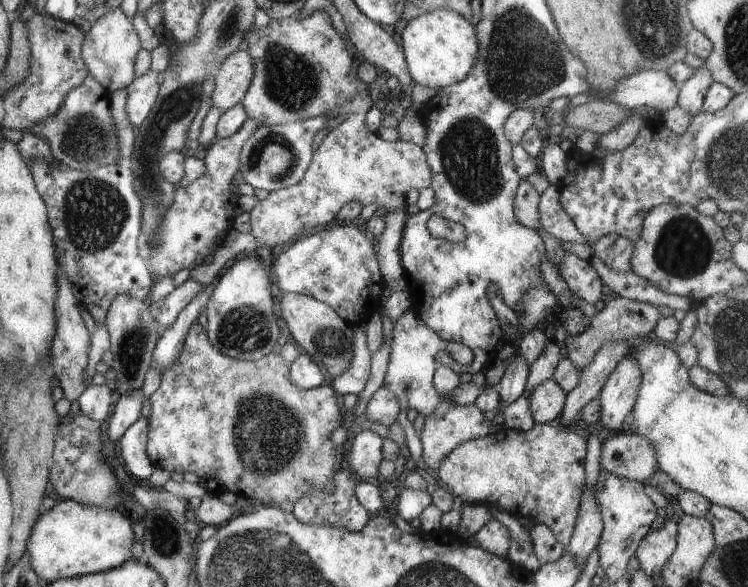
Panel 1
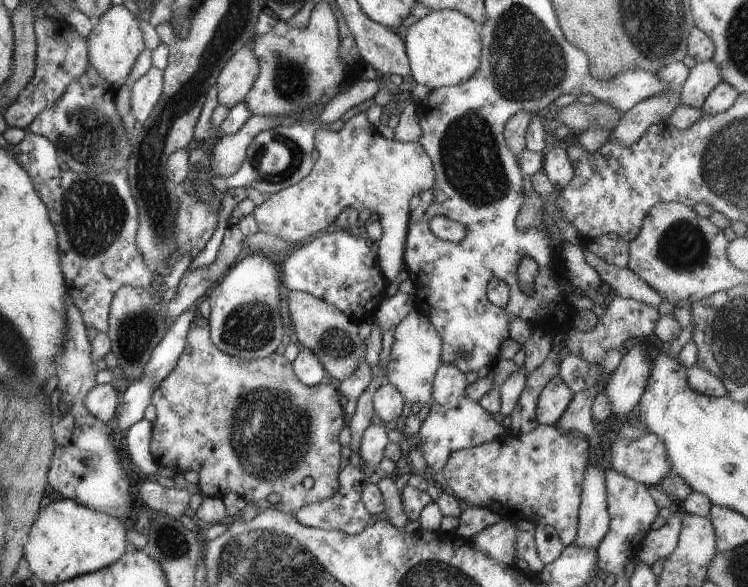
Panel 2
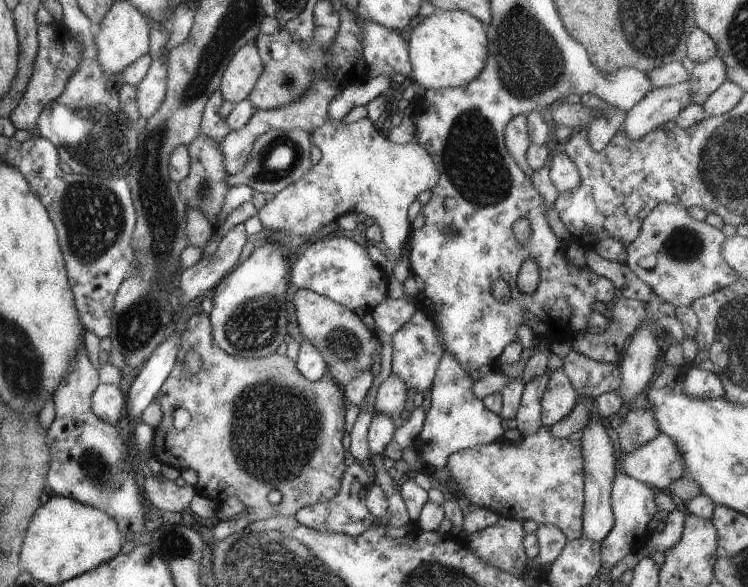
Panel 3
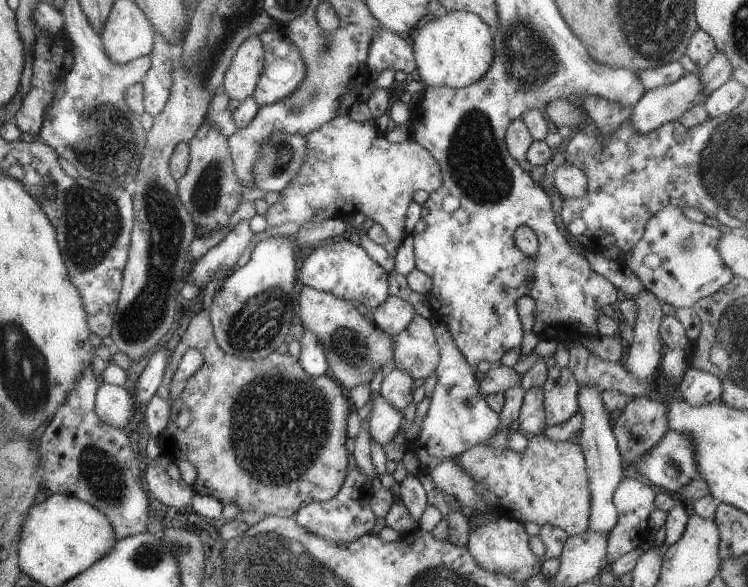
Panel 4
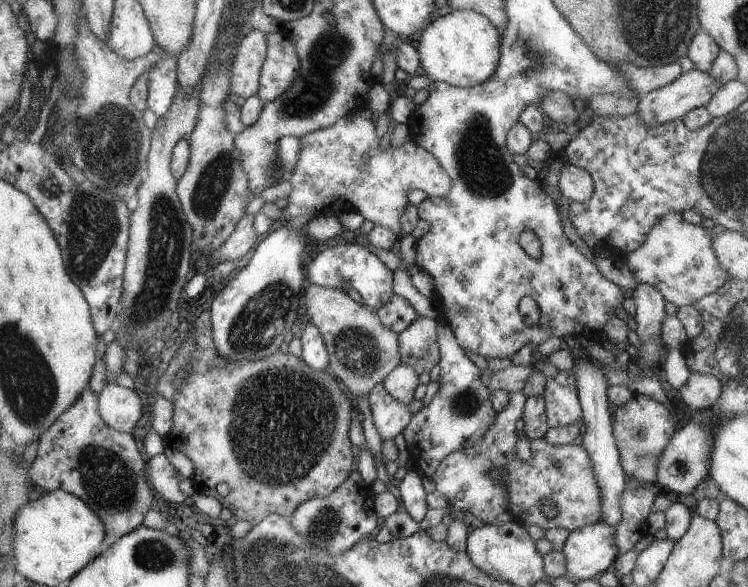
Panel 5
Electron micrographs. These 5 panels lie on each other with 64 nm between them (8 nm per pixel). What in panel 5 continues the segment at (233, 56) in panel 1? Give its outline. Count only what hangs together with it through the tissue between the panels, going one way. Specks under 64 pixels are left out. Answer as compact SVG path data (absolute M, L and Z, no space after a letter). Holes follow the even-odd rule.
M250 30L236 46L230 66L230 92L233 98L256 94L258 76L266 57L266 33Z

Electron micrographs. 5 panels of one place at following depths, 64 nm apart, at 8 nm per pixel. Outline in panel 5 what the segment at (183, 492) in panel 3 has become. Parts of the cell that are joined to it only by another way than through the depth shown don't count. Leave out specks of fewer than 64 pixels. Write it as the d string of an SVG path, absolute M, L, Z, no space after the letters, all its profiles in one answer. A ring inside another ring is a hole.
M162 452L153 455L147 462L146 474L153 493L161 494L169 502L188 502L188 498L177 487L179 480L175 478L176 472Z

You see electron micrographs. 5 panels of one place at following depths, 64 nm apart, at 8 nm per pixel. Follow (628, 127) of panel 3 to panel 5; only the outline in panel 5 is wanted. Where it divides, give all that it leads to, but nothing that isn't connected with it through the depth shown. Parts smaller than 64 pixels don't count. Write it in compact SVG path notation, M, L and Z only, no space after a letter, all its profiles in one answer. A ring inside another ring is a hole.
M691 69L682 72L673 82L652 90L639 98L636 108L640 121L652 127L656 124L679 120L692 108L705 106L721 85L721 83L716 83L716 80L707 71Z

